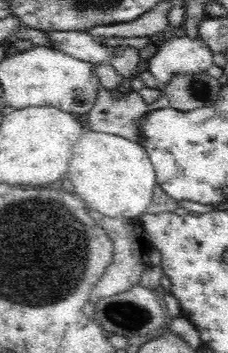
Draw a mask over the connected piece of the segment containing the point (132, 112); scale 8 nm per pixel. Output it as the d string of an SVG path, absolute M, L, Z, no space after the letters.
M101 87L94 107L88 112L86 129L119 135L142 144L138 120L147 114L147 102L138 91L127 92L117 100L112 92Z

